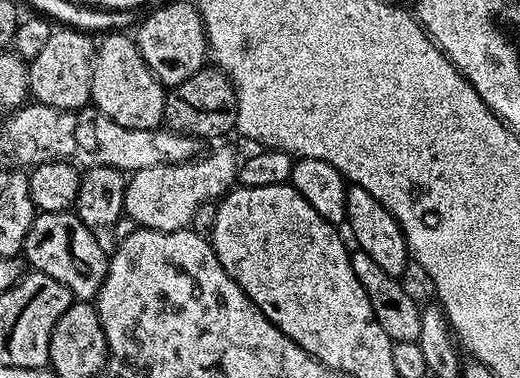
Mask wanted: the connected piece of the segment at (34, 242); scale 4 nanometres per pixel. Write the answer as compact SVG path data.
M76 211L68 212L37 212L31 222L31 230L27 230L27 238L23 249L23 259L30 269L34 272L42 272L51 278L55 278L55 282L63 282L63 286L67 286L71 290L71 294L78 301L93 302L96 301L98 294L101 292L103 282L107 278L107 270L109 269L110 253L105 252L103 245L97 241L98 233L87 227L79 217Z

